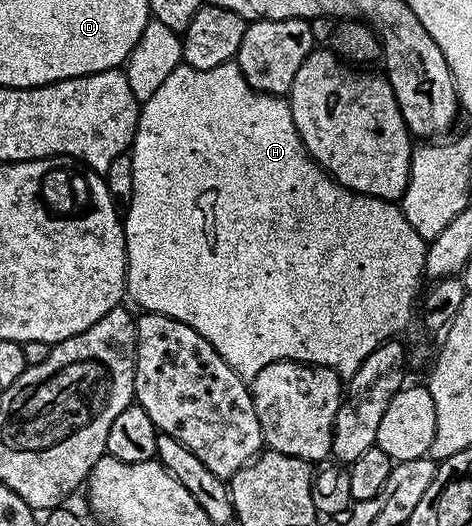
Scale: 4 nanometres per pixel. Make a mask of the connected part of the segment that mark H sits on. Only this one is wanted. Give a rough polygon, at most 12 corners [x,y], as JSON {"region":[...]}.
{"region":[[236,61],[140,107],[125,285],[352,376],[426,239]]}

